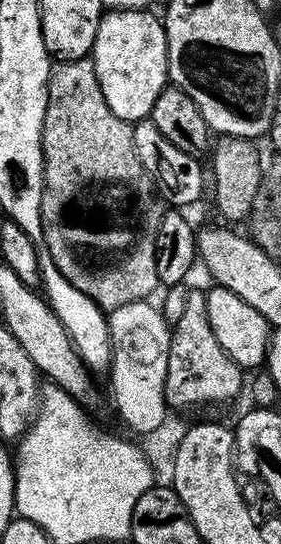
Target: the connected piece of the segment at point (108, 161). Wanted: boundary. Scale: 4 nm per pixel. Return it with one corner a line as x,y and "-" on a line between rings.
87,57
85,59
77,59
76,61
58,61
53,64
50,68
50,83
48,84
48,105
44,109
44,129
42,130
42,156
44,157
44,173
42,174
42,223
50,223
50,240
44,244
44,247
54,247
54,252
50,254
52,261
56,265
56,269
60,269
60,273
65,275
66,280
73,285
76,289
80,289
80,293
84,293
91,301
98,307
102,308
103,312
109,313
117,309
118,306
127,305
128,302
140,302
142,300
149,300
151,298
153,291
160,287
158,281
158,274
156,273
156,237
158,236
158,231
146,231
146,239
142,239
142,243
138,243
138,251
134,252
134,255
130,256
130,262
126,263
126,267
119,268
119,271
114,270
114,268
108,268
106,270
93,270
90,267
75,267
69,266
67,258
65,256
66,247
58,247
58,239
54,239
54,219
58,219
58,207
62,207
58,199
66,198
66,195
74,191
74,187
78,187
78,183
82,183
82,179
134,179
134,175
138,175
138,166
140,166
140,161
136,157
136,149
134,148
134,128
129,123
125,123
120,117
116,117
116,113
112,113
112,109
108,109
108,101
104,101
104,93
100,93
100,81
96,81
96,69
94,68
93,58

